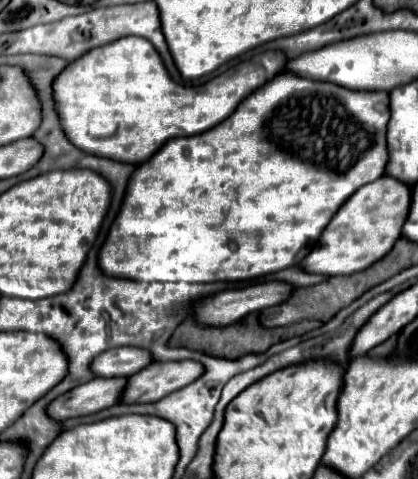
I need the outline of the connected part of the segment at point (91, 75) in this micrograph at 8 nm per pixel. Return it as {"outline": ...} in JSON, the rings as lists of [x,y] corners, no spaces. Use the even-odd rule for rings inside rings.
{"outline":[[[124,36],[114,44],[94,48],[94,52],[86,52],[86,56],[70,62],[54,78],[54,104],[58,104],[58,122],[62,122],[62,132],[66,132],[70,142],[78,144],[82,152],[94,152],[94,156],[110,156],[112,160],[126,160],[130,164],[142,164],[166,140],[194,136],[220,124],[236,110],[242,98],[260,88],[266,80],[272,80],[276,74],[280,74],[284,64],[286,60],[280,52],[264,52],[240,62],[202,86],[180,86],[172,82],[158,52],[148,40],[142,40],[140,36]]]}

